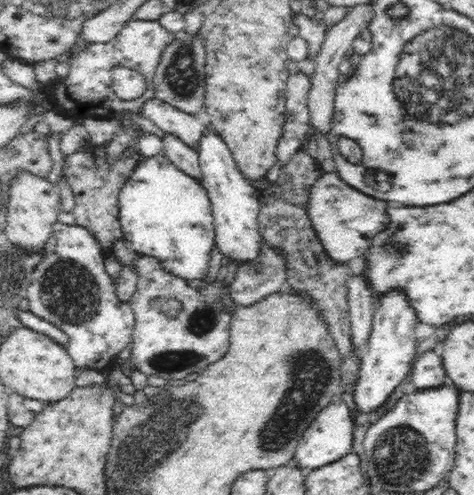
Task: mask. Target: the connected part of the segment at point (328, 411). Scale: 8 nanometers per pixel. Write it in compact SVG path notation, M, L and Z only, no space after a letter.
M335 399L316 414L315 420L303 433L303 438L296 447L293 462L302 470L314 470L326 466L330 462L340 460L345 454L352 453L352 438L355 422L352 421L348 406L341 400Z

